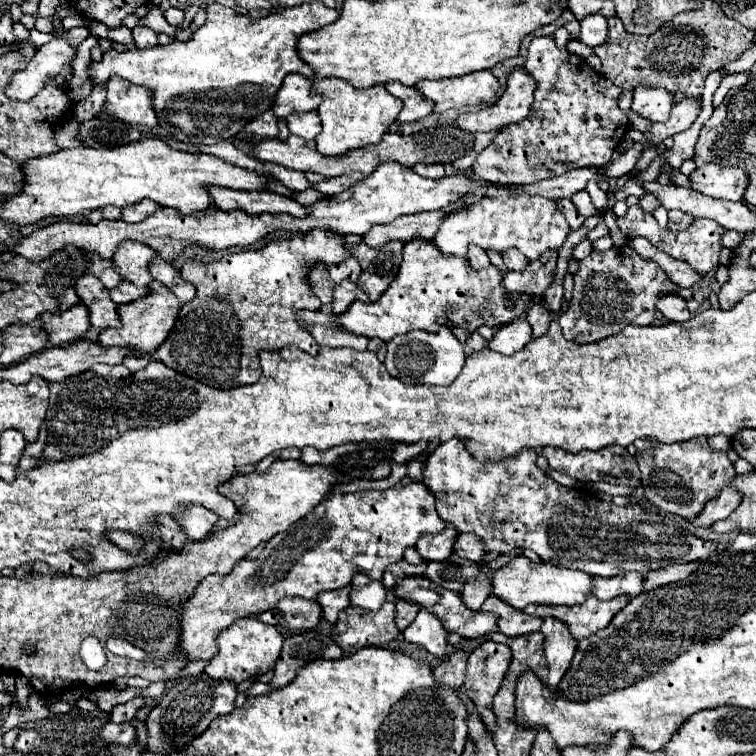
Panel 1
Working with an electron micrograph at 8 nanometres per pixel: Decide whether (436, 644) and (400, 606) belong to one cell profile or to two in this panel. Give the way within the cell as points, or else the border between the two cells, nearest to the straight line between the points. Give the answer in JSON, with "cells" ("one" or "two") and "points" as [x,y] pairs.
{"cells":"two","points":[[402,633],[409,627],[409,624],[411,624],[411,622],[415,620],[420,608]]}

